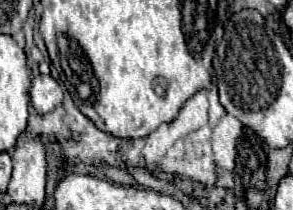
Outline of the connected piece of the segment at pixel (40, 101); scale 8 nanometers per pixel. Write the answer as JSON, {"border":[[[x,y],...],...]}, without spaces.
{"border":[[[34,76],[32,88],[30,88],[30,100],[38,114],[48,114],[56,106],[62,104],[62,88],[56,84],[52,76]]]}

